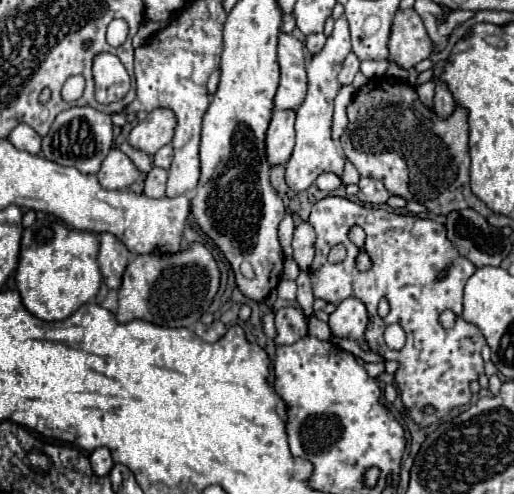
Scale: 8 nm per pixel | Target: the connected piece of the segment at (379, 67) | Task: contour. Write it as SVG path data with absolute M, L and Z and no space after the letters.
M362 61L362 63L360 63L360 71L362 71L368 79L382 77L386 69L388 69L388 61Z

